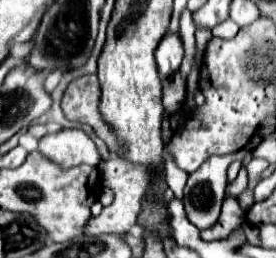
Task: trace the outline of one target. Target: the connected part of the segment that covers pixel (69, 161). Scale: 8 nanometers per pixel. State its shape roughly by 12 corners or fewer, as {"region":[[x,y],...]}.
{"region":[[61,129],[39,141],[59,167],[101,163],[91,137]]}

